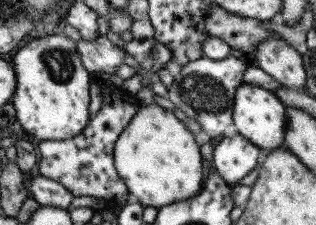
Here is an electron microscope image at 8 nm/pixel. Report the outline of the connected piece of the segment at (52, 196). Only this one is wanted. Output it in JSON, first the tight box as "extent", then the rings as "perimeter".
{"extent":[27,173,73,209],"perimeter":[[[33,173],[28,180],[27,191],[39,205],[45,205],[45,207],[53,205],[59,209],[66,209],[73,198],[63,185],[36,173]]]}

